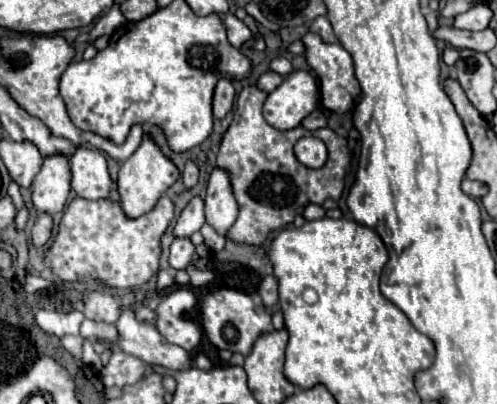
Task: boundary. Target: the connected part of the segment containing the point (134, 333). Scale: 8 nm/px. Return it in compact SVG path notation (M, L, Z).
M132 308L124 310L114 326L118 330L116 344L122 352L140 358L146 364L160 364L168 370L186 370L192 366L190 354L184 348L164 340L164 336L156 332L156 326L138 320Z

